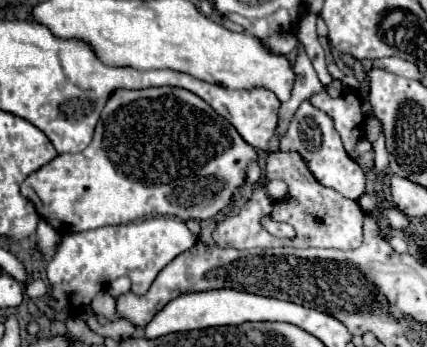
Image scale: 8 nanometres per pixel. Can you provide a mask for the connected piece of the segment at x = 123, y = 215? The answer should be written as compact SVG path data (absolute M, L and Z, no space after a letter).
M150 87L150 89L118 89L106 103L100 121L96 125L92 143L80 151L80 153L64 153L54 157L50 163L42 165L38 171L30 173L26 177L26 181L22 183L22 195L26 195L32 201L32 189L36 191L36 195L40 197L40 207L38 213L40 217L50 223L60 235L64 233L80 233L86 229L98 229L104 225L122 225L122 223L132 223L136 219L144 219L144 217L176 217L180 221L188 221L188 219L212 219L216 213L220 213L222 209L226 209L230 205L230 199L234 195L234 191L246 181L246 169L252 161L258 161L256 151L238 135L238 131L222 117L218 115L204 99L200 99L198 95L186 91L186 89L178 89L178 87Z

